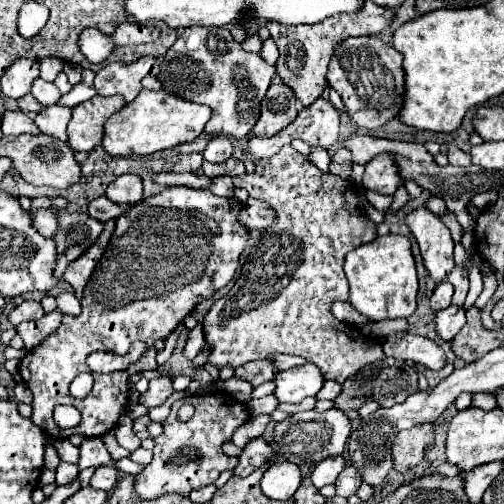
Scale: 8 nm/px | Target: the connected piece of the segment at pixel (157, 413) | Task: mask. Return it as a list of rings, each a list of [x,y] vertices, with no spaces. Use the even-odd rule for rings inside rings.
[[[178,392],[178,394],[172,394],[162,406],[156,406],[156,408],[150,408],[148,410],[148,416],[154,420],[154,422],[162,422],[168,414],[170,414],[170,406],[172,406],[172,402],[174,400],[180,400],[182,398],[182,392]]]

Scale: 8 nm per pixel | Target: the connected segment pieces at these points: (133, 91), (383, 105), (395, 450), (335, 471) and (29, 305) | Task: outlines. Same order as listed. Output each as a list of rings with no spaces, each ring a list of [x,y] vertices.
[[[146,56],[146,58],[138,58],[138,62],[132,62],[130,66],[122,66],[122,64],[104,66],[96,74],[94,86],[100,96],[122,94],[126,98],[126,102],[130,102],[142,90],[140,80],[144,76],[156,76],[156,74],[158,74],[156,58]]]
[[[378,36],[346,38],[334,48],[328,64],[328,84],[340,94],[346,114],[360,128],[380,128],[396,118],[404,102],[402,54]]]
[[[420,424],[410,430],[402,430],[396,434],[392,442],[392,462],[394,470],[406,472],[420,464],[426,450],[430,448],[434,440],[434,426],[432,424]]]
[[[338,454],[338,456],[334,456],[334,458],[322,460],[322,462],[314,468],[314,472],[312,472],[312,482],[314,482],[314,486],[316,486],[316,488],[322,488],[322,486],[326,486],[326,484],[334,484],[334,480],[338,478],[338,474],[344,470],[346,462],[348,462],[346,454]]]
[[[26,300],[26,302],[22,302],[20,306],[16,306],[16,308],[10,312],[8,320],[10,320],[14,326],[18,326],[18,324],[24,322],[24,320],[38,320],[38,318],[42,318],[42,316],[44,316],[44,310],[42,310],[40,302]]]

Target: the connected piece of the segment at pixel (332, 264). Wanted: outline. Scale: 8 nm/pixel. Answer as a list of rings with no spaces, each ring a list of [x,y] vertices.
[[[284,146],[278,154],[258,160],[254,172],[234,178],[234,186],[248,190],[250,198],[268,202],[276,212],[276,220],[262,232],[232,290],[216,300],[204,318],[206,342],[214,346],[208,362],[218,368],[226,364],[238,368],[250,360],[272,358],[276,354],[294,354],[316,364],[326,380],[336,380],[342,384],[362,366],[382,360],[384,352],[378,340],[362,336],[358,328],[336,320],[332,314],[332,304],[336,300],[348,300],[348,282],[342,270],[344,256],[378,236],[376,224],[364,214],[364,210],[360,210],[362,198],[358,196],[356,186],[350,180],[318,170],[292,146]]]

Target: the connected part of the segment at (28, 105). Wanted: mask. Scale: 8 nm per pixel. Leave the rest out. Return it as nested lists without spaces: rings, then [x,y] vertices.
[[[32,94],[20,98],[20,100],[18,100],[18,106],[20,106],[20,110],[24,110],[24,112],[28,112],[28,114],[32,114],[32,112],[40,112],[40,110],[42,110],[40,102],[38,102]]]

